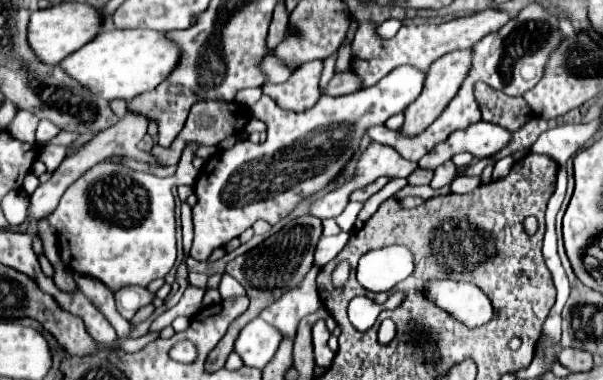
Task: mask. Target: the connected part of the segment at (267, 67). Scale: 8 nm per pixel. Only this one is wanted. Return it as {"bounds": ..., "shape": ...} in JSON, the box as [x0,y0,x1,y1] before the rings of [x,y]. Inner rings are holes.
{"bounds":[263,55,295,83],"shape":[[[271,55],[271,57],[263,59],[263,71],[265,71],[269,83],[281,83],[293,75],[295,67],[287,69],[287,65],[283,65],[279,59],[273,59],[273,55]]]}

